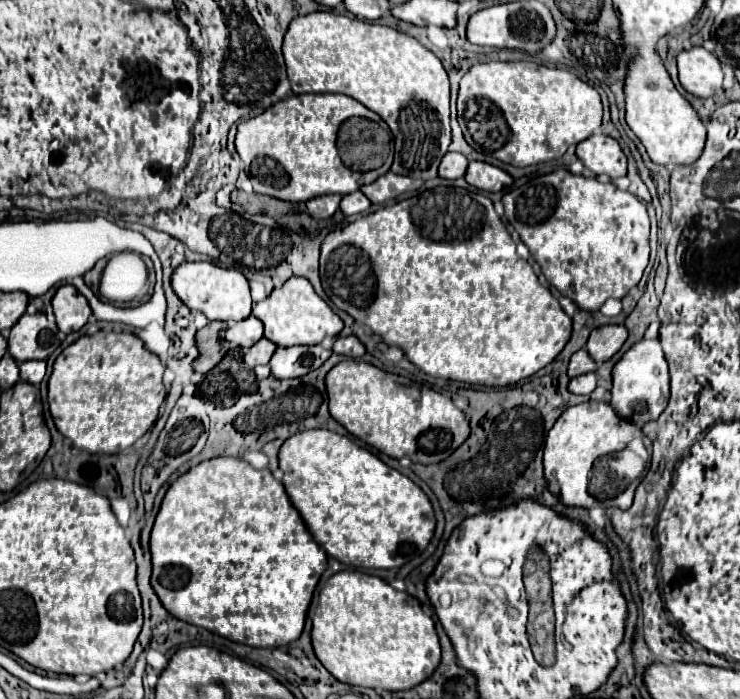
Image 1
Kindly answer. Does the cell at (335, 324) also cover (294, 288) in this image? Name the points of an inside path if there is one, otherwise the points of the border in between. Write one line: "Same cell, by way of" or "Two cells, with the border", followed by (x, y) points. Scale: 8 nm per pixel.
Same cell, by way of (305, 315)

